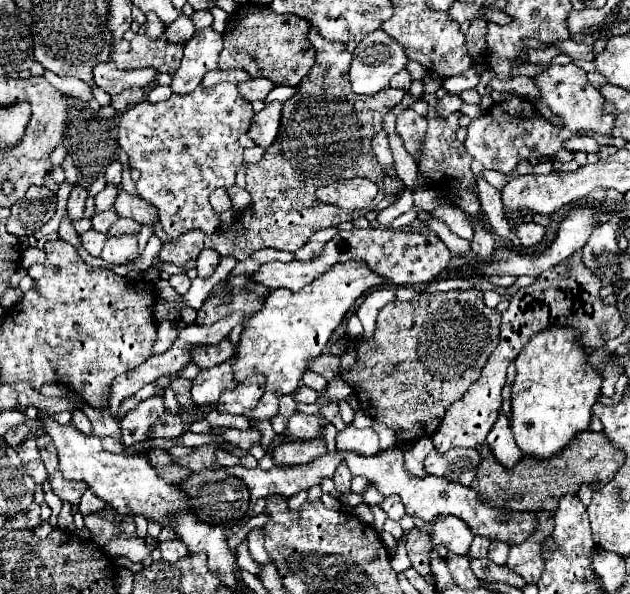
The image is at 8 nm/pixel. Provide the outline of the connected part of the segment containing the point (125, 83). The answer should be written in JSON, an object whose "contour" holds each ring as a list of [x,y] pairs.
{"contour":[[[113,60],[97,64],[93,68],[93,82],[97,88],[105,90],[107,94],[119,94],[133,86],[149,86],[155,80],[155,70],[119,70]]]}

